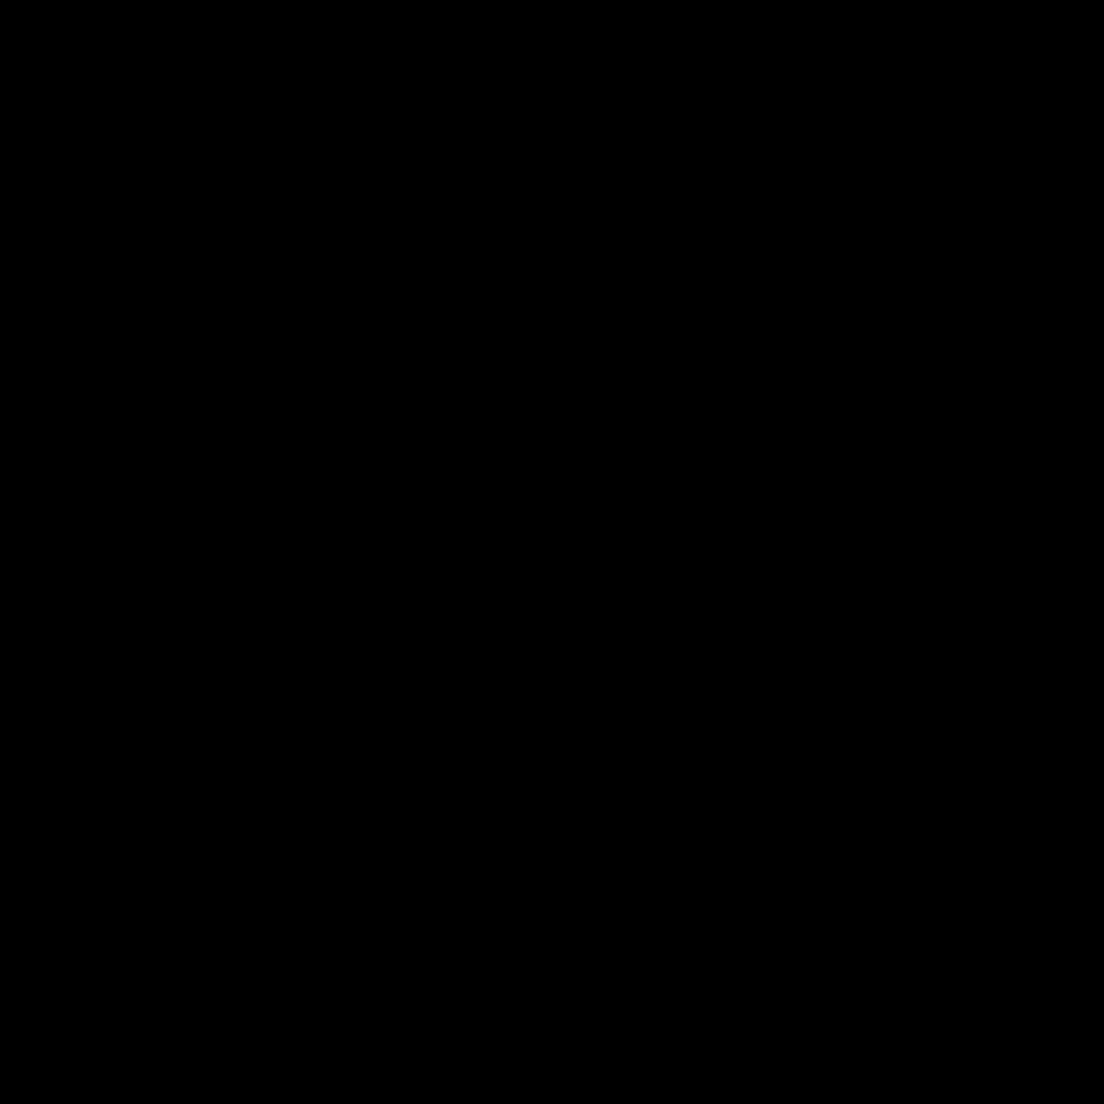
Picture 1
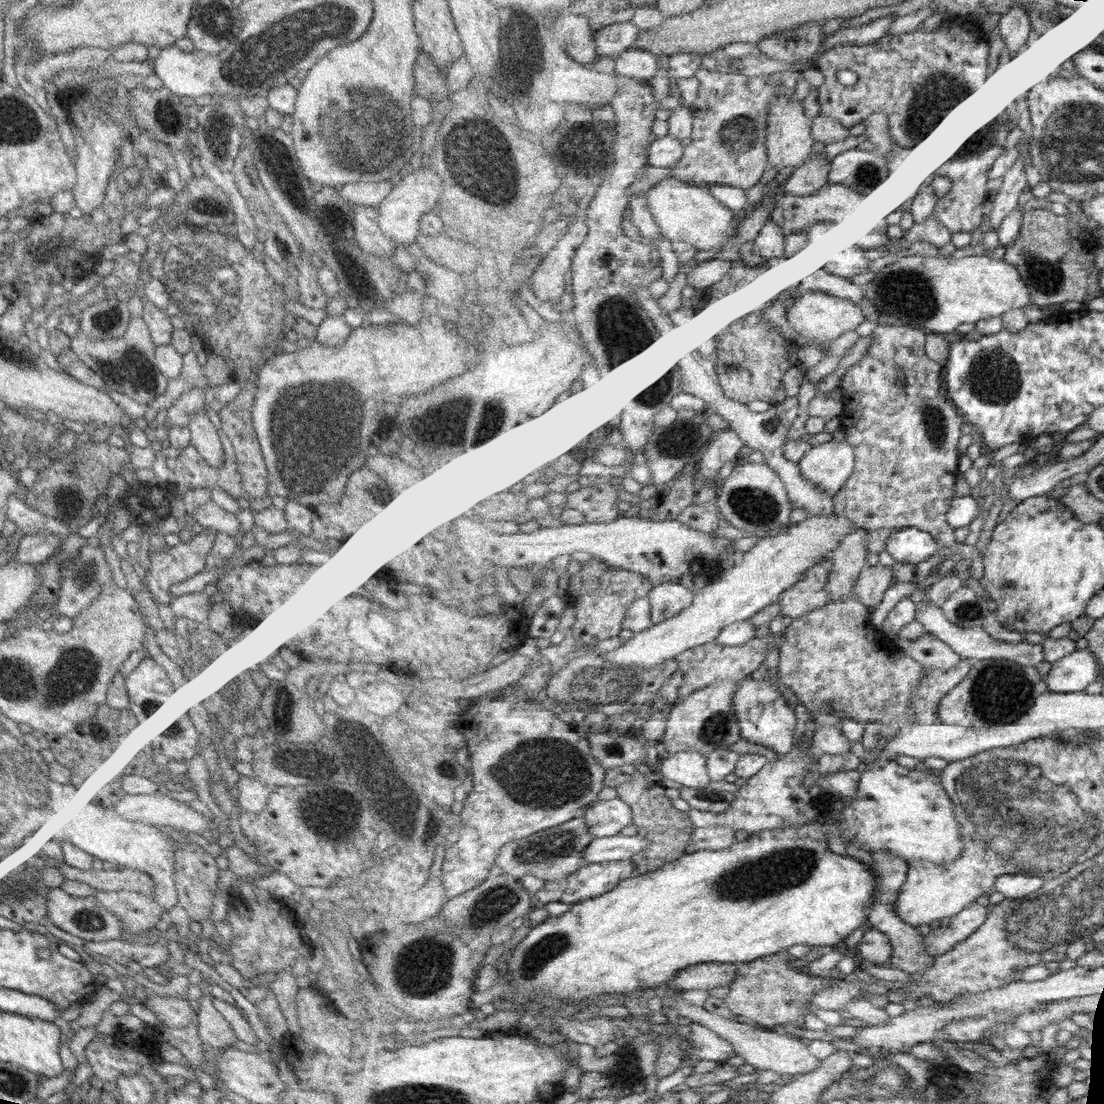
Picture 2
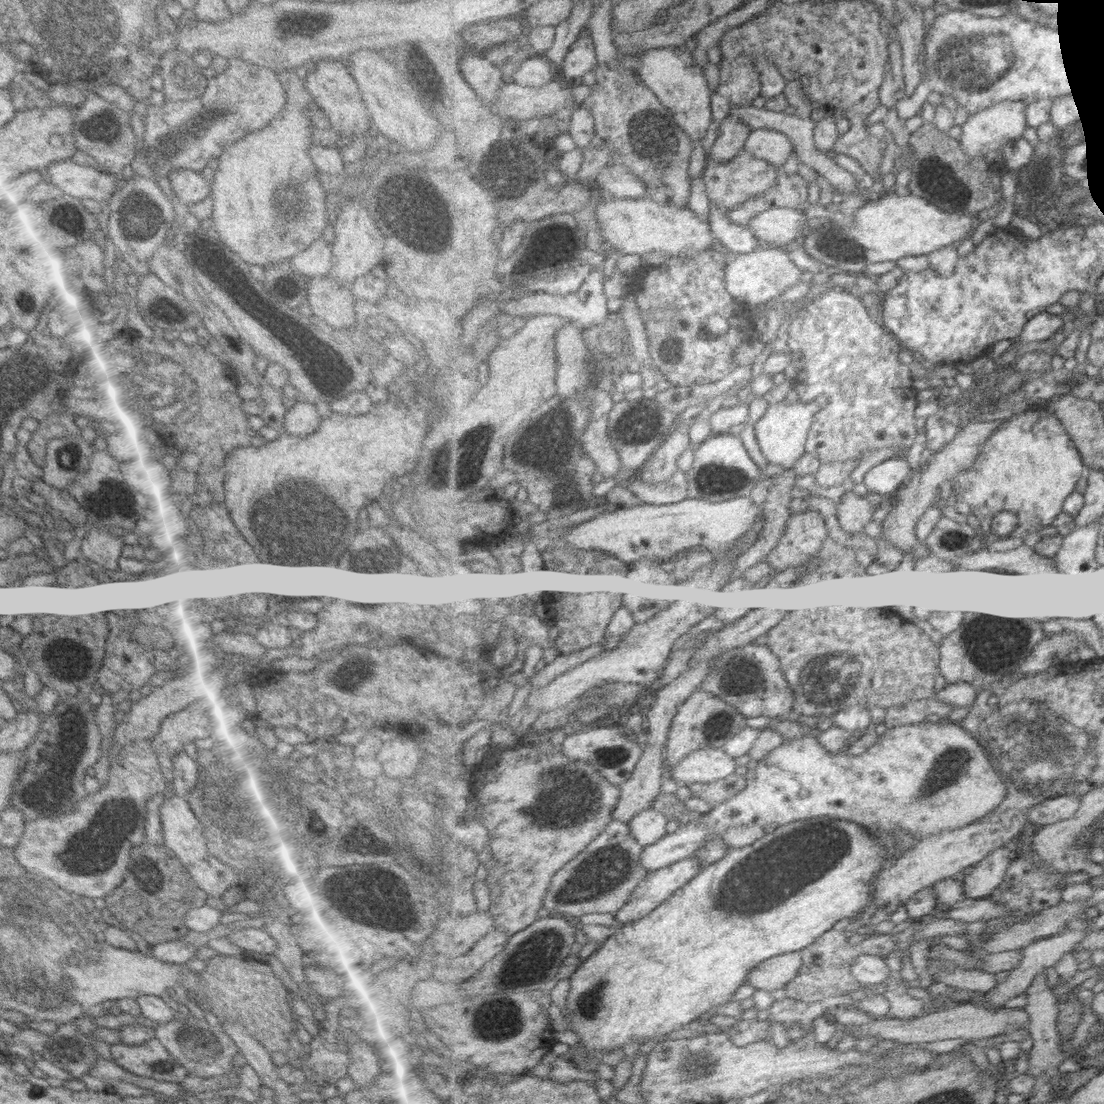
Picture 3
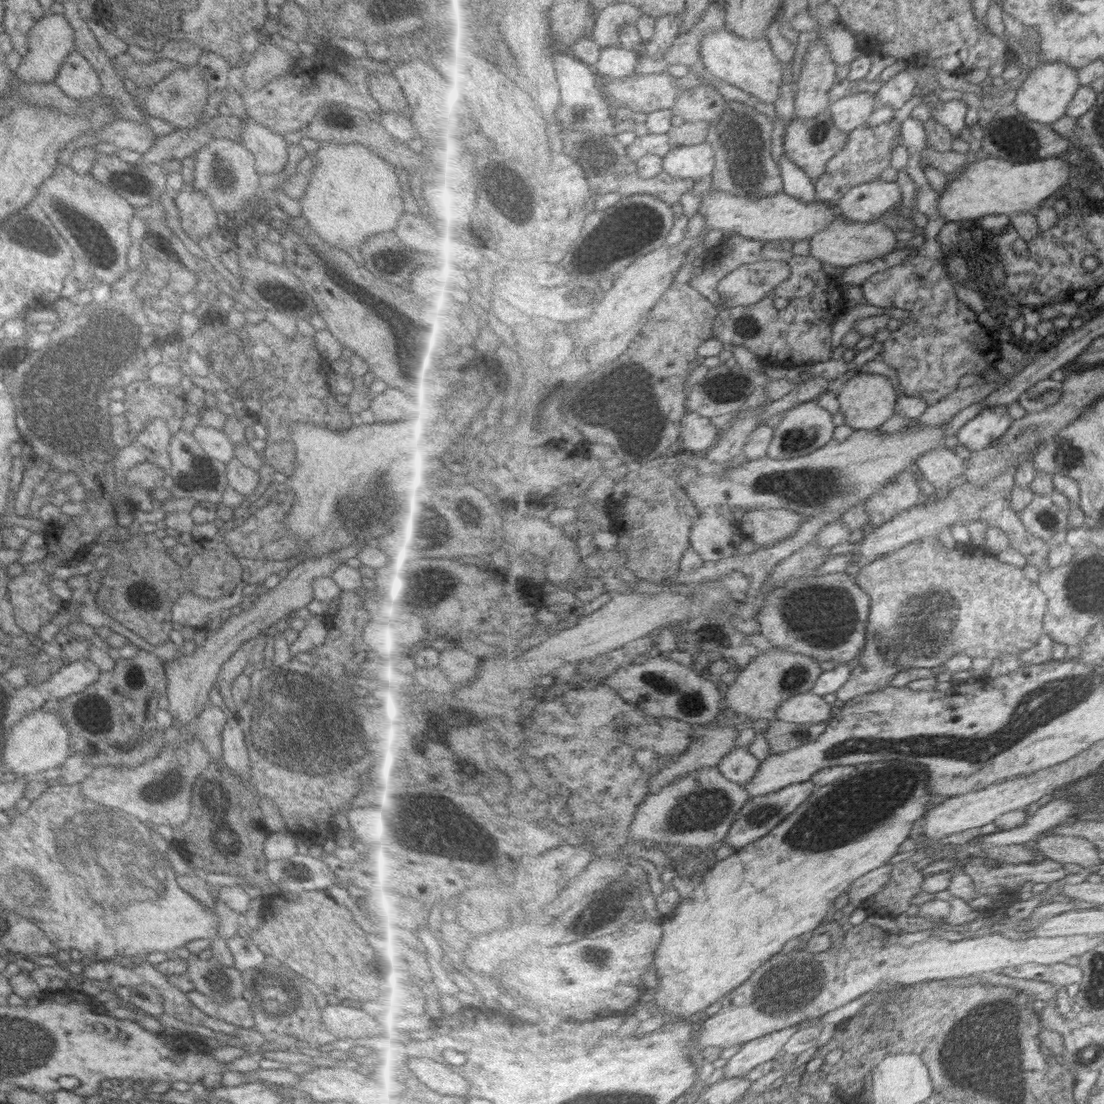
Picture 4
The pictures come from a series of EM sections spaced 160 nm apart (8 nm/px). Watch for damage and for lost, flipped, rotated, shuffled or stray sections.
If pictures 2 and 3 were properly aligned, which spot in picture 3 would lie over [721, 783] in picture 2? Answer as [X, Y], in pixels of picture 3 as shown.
[739, 770]

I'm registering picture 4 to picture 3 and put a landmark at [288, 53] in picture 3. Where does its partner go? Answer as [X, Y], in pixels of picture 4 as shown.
[372, 30]

